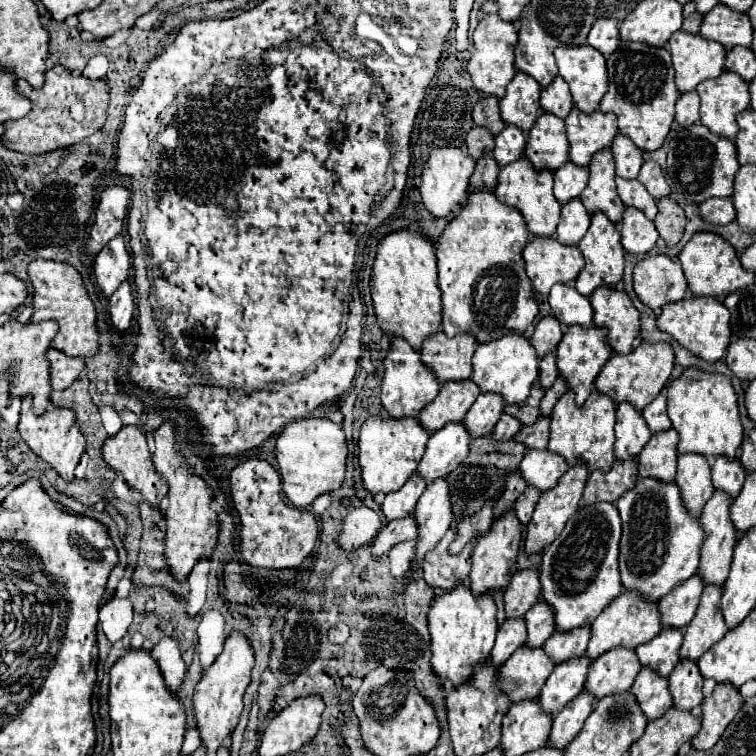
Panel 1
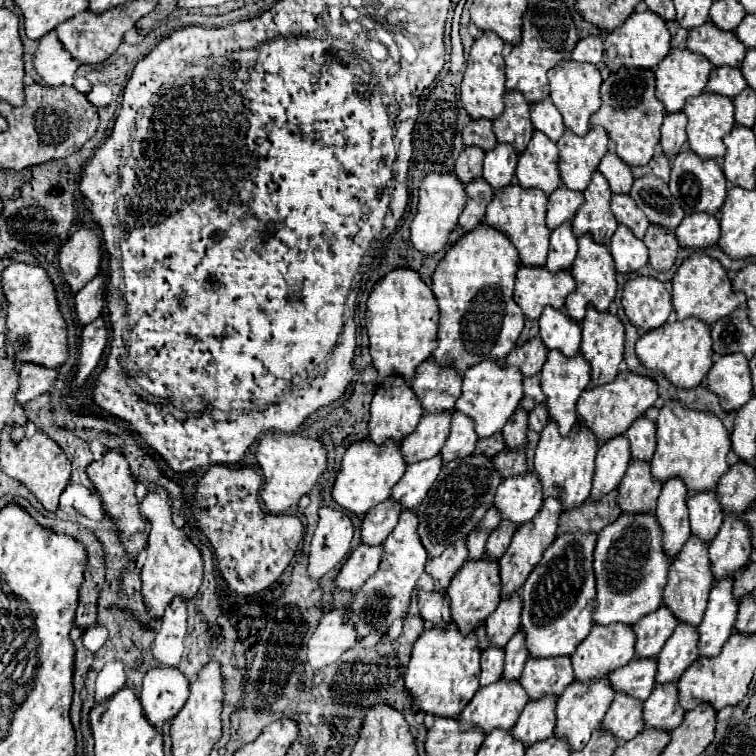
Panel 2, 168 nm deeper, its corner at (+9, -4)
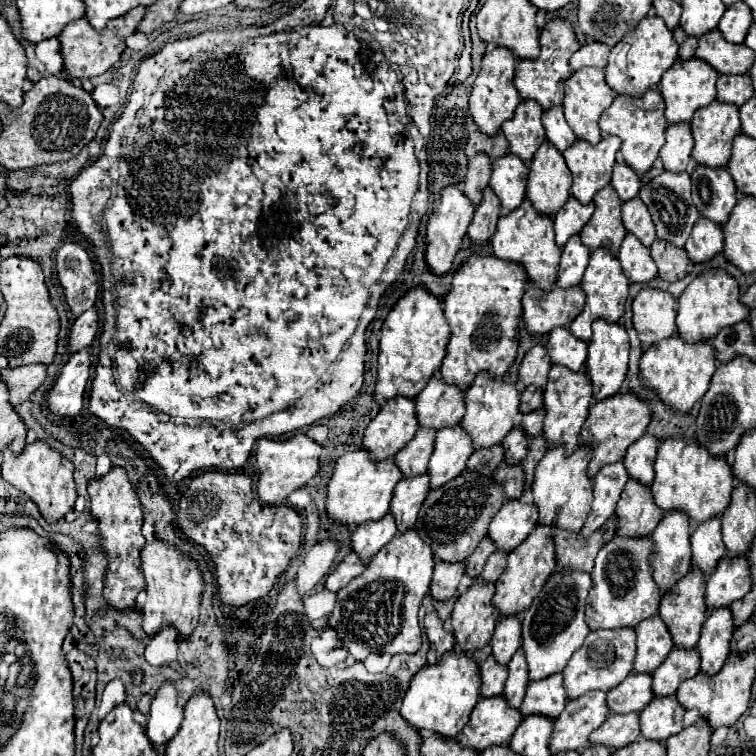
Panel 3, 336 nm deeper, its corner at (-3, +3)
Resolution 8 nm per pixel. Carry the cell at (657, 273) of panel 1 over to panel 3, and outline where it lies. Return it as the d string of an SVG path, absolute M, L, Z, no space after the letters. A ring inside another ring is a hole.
M644 287L632 301L634 327L642 347L676 333L676 297L656 287Z

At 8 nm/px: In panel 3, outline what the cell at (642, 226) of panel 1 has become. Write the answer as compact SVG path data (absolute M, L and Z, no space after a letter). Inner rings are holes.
M628 233L626 239L622 241L622 247L618 251L618 259L622 263L626 277L632 283L648 283L658 273L656 263L652 261L650 249L640 245L640 241L636 241L636 237L632 237L632 233Z

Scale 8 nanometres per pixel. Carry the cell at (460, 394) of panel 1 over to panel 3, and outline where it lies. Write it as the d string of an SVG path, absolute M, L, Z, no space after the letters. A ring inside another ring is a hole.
M418 429L416 437L396 453L396 465L404 473L404 477L416 477L426 473L428 457L432 455L432 441L436 433L428 433L428 429Z

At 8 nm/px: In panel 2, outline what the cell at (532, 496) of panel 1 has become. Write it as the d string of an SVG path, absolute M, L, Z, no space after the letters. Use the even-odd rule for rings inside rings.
M500 524L492 532L492 536L488 538L488 544L486 544L486 556L488 556L488 560L498 560L506 552L512 536L514 536L512 528L508 528L508 524Z

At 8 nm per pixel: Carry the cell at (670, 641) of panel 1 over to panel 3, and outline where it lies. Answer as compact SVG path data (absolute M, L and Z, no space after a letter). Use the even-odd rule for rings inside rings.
M630 673L616 689L608 691L608 707L612 713L640 711L652 699L652 673Z

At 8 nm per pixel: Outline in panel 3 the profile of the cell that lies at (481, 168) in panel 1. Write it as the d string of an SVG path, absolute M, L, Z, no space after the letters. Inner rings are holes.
M484 189L484 197L480 201L480 205L476 207L474 219L468 227L468 237L474 243L486 243L494 229L496 229L496 221L500 217L500 203L496 201L496 193L492 193L492 189Z

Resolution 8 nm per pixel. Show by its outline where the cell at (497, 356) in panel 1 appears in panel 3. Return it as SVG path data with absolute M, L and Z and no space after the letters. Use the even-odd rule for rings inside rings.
M490 373L476 375L474 383L466 391L466 415L460 421L460 425L472 437L476 449L502 443L506 433L510 433L512 427L516 425L516 419L520 419L520 401L522 401L522 391L516 387L516 383L498 381Z

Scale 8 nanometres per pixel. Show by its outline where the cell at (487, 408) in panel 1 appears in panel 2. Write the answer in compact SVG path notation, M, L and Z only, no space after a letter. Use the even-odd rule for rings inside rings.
M452 412L452 424L450 424L450 436L446 438L446 444L440 450L442 462L470 456L476 446L476 432L472 432L472 420L468 416L460 416L460 412Z

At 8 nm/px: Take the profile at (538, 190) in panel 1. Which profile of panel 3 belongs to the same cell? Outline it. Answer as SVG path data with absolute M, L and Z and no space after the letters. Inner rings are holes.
M524 199L524 205L520 205L520 209L514 209L512 213L508 213L508 217L498 219L496 235L492 239L492 251L500 259L522 263L526 267L528 279L540 289L548 291L556 283L562 251L554 241L554 221L552 215L540 215L540 211L536 211L528 199Z

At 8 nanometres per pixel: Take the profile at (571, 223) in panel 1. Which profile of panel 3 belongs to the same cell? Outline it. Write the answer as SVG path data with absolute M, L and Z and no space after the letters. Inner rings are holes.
M580 235L570 237L562 249L562 261L558 271L558 287L578 285L582 281L584 269L588 265L590 249L580 241Z

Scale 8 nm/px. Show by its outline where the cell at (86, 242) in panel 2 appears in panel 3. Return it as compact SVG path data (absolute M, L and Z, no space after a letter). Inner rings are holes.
M64 243L60 249L58 249L58 255L56 255L56 271L58 271L58 281L60 285L64 287L64 295L66 295L66 301L70 305L70 311L74 313L74 317L78 317L80 313L84 313L86 309L90 309L96 299L98 299L98 275L96 275L96 263L94 263L94 257L92 253L78 245L78 243Z

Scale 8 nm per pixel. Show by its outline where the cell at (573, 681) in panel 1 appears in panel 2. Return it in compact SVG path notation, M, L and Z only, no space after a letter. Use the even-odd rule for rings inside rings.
M540 700L540 704L526 704L516 726L512 728L514 740L524 746L532 746L552 736L554 724L554 706L556 700Z

